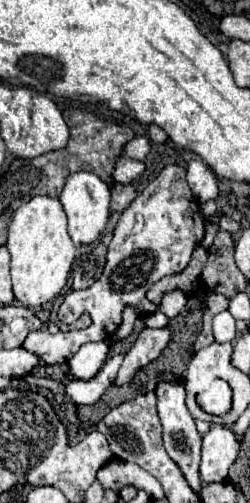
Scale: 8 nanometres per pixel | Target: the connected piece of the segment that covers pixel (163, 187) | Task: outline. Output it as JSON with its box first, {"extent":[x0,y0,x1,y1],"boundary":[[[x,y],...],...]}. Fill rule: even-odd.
{"extent":[24,166,204,364],"boundary":[[[166,166],[156,180],[152,180],[136,198],[134,202],[122,212],[112,242],[106,254],[106,266],[102,276],[86,290],[70,292],[64,302],[80,302],[86,306],[86,312],[92,316],[92,324],[84,330],[74,332],[30,332],[24,340],[24,348],[34,352],[46,364],[62,364],[70,360],[78,348],[86,342],[110,340],[122,322],[122,308],[132,304],[138,308],[140,314],[150,314],[160,310],[146,300],[146,290],[150,284],[158,282],[166,274],[176,274],[190,262],[190,254],[196,242],[204,236],[204,218],[200,216],[200,206],[192,196],[186,172],[180,166]]]}

